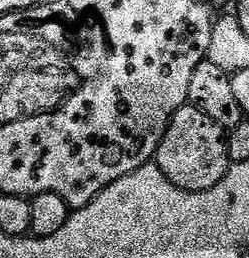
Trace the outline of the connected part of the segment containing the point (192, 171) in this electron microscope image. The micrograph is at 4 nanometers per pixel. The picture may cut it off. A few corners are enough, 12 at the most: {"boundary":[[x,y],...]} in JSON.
{"boundary":[[186,103],[155,163],[175,187],[207,191],[227,175],[226,134]]}

